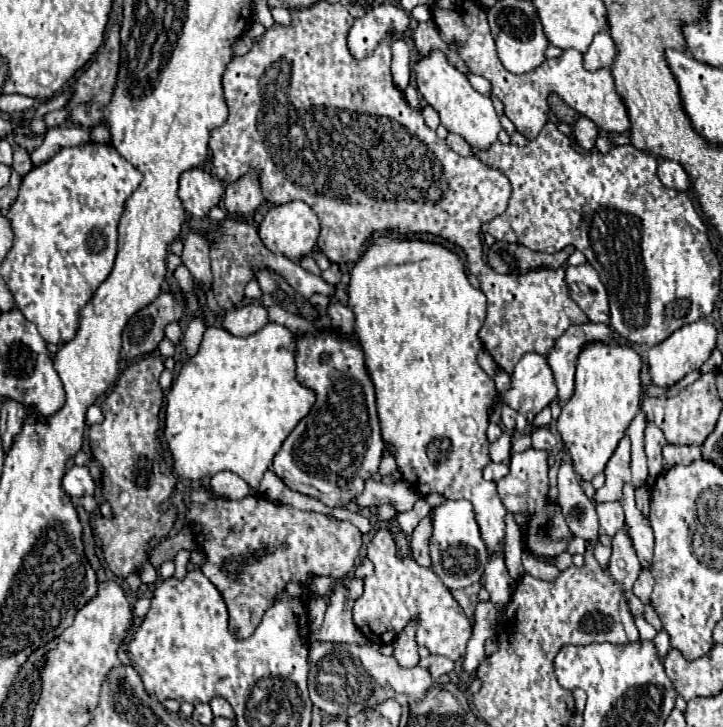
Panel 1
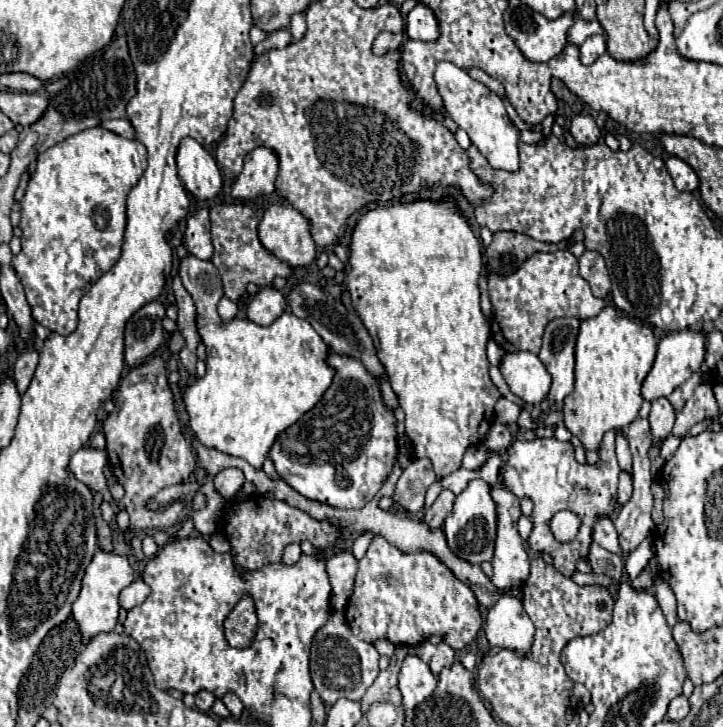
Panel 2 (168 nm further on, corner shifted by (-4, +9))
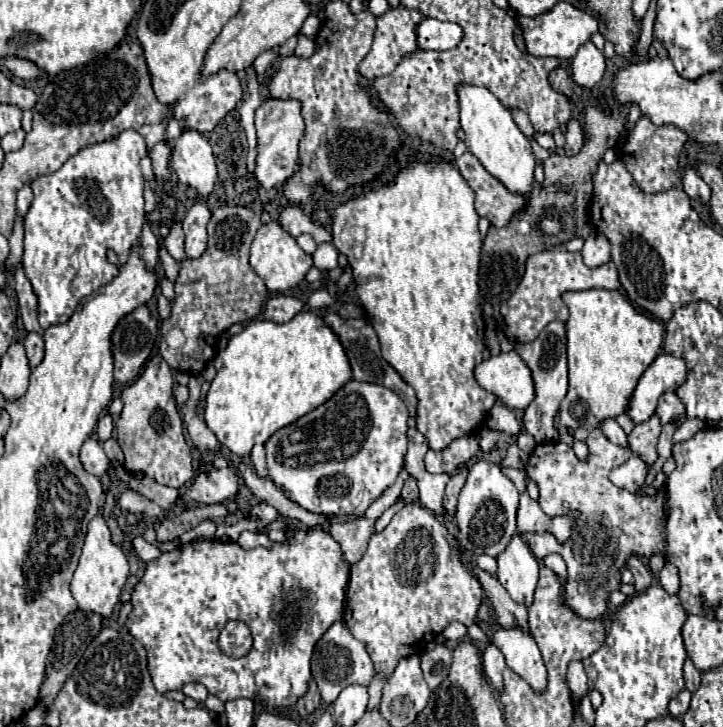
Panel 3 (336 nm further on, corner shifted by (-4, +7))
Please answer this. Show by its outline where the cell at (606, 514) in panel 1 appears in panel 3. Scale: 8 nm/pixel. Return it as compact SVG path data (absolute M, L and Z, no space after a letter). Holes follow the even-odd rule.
M633 456L623 466L611 470L611 482L619 488L637 492L637 488L643 486L647 472L649 472L649 466L641 460L641 456Z

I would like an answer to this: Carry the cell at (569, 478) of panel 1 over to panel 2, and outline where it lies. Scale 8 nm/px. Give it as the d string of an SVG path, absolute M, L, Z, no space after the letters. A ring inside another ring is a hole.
M599 516L595 520L595 526L593 526L593 540L603 546L605 550L609 552L615 552L615 554L621 554L621 548L619 548L619 542L617 542L617 532L615 532L615 526L613 522L607 518L607 516Z

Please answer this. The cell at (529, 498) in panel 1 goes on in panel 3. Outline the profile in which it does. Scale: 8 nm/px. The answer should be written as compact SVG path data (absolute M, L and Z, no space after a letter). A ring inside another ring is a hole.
M599 428L587 436L589 458L581 462L573 448L565 442L537 444L529 456L527 476L539 484L539 506L549 516L565 516L579 512L571 522L571 536L559 542L553 534L527 532L523 540L529 544L537 560L549 554L559 554L567 564L567 582L563 588L565 604L585 620L607 620L609 616L609 594L619 590L621 572L627 568L629 556L651 558L653 554L665 552L665 524L667 524L667 500L665 496L637 496L623 488L617 488L609 480L609 472L615 466L625 464L633 452L611 444Z

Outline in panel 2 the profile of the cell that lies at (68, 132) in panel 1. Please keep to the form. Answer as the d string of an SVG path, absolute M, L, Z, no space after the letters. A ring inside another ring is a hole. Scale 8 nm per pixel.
M121 118L121 120L103 120L99 126L105 128L105 130L111 130L111 132L123 136L123 138L133 138L133 128L125 118Z

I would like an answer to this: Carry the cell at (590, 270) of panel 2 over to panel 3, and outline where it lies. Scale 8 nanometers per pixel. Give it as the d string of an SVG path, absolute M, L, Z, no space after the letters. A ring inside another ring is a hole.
M591 230L591 234L585 238L585 246L583 246L581 254L583 254L583 262L587 266L595 268L595 266L601 266L603 262L611 260L611 244L603 232Z

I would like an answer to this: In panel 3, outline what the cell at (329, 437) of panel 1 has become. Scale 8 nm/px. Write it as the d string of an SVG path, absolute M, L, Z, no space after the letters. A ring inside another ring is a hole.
M351 380L351 382L347 382L331 400L327 400L323 406L319 406L317 410L301 416L297 422L289 424L289 426L285 426L285 428L281 428L281 430L277 430L277 432L265 442L265 450L267 450L267 472L269 472L267 476L269 476L269 480L271 480L277 488L285 490L285 496L287 496L289 500L297 502L301 508L305 508L305 510L309 510L309 512L313 512L313 514L323 514L323 516L363 516L365 510L369 508L369 504L371 504L373 500L377 500L377 498L397 480L397 476L399 476L399 472L401 472L401 468L403 468L403 458L405 458L405 452L407 452L407 428L409 428L407 418L409 418L407 406L403 404L403 400L401 400L393 390L389 390L389 388L385 388L385 386L379 386L379 384L369 384L369 382L355 382L355 380Z

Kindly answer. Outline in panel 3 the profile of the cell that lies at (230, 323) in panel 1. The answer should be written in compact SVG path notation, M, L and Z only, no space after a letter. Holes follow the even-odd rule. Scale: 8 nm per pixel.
M271 294L265 302L263 318L277 324L285 324L293 316L297 316L303 310L303 306L303 300L293 294Z

